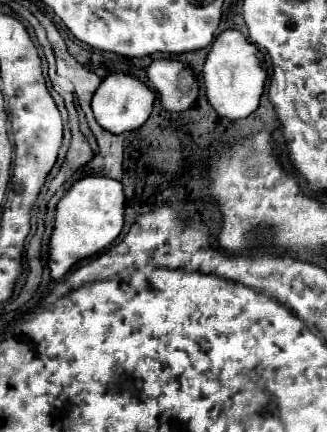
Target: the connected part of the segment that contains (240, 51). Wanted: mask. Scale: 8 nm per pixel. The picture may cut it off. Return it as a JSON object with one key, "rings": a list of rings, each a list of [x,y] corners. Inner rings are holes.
{"rings":[[[223,31],[211,45],[211,51],[203,65],[203,85],[211,107],[227,119],[245,119],[259,107],[259,99],[265,87],[267,71],[263,69],[263,59],[259,49],[249,43],[239,31]]]}

